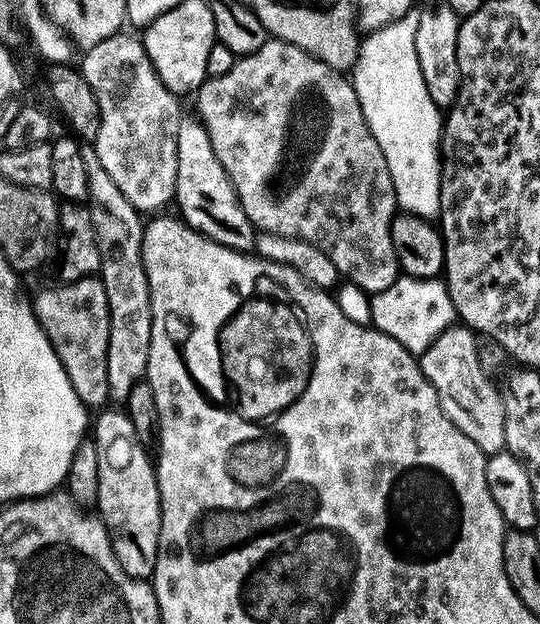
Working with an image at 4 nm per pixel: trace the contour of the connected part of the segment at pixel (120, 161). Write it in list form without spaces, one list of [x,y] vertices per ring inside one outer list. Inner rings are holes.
[[[120,33],[103,39],[102,43],[97,43],[95,47],[86,50],[82,57],[83,61],[79,63],[79,68],[94,92],[96,102],[99,103],[99,131],[93,140],[99,163],[138,212],[155,213],[162,210],[159,208],[168,202],[170,204],[176,196],[174,189],[178,170],[178,144],[175,135],[178,134],[179,123],[183,116],[176,94],[170,92],[159,79],[146,53],[144,42],[138,36],[135,38],[127,33]]]

